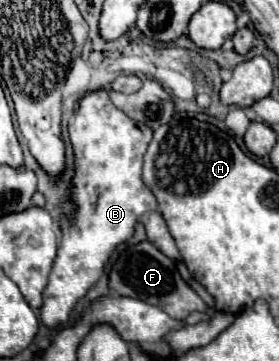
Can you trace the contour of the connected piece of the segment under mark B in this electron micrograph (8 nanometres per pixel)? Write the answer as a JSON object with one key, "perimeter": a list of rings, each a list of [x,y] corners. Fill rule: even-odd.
{"perimeter":[[[96,90],[80,100],[68,134],[76,156],[74,198],[78,212],[74,220],[62,220],[62,244],[40,308],[40,322],[48,328],[68,322],[76,302],[102,276],[112,250],[134,234],[134,226],[144,212],[156,210],[156,198],[142,182],[142,156],[152,140],[152,130],[146,124],[130,120],[110,102],[106,90]]]}

